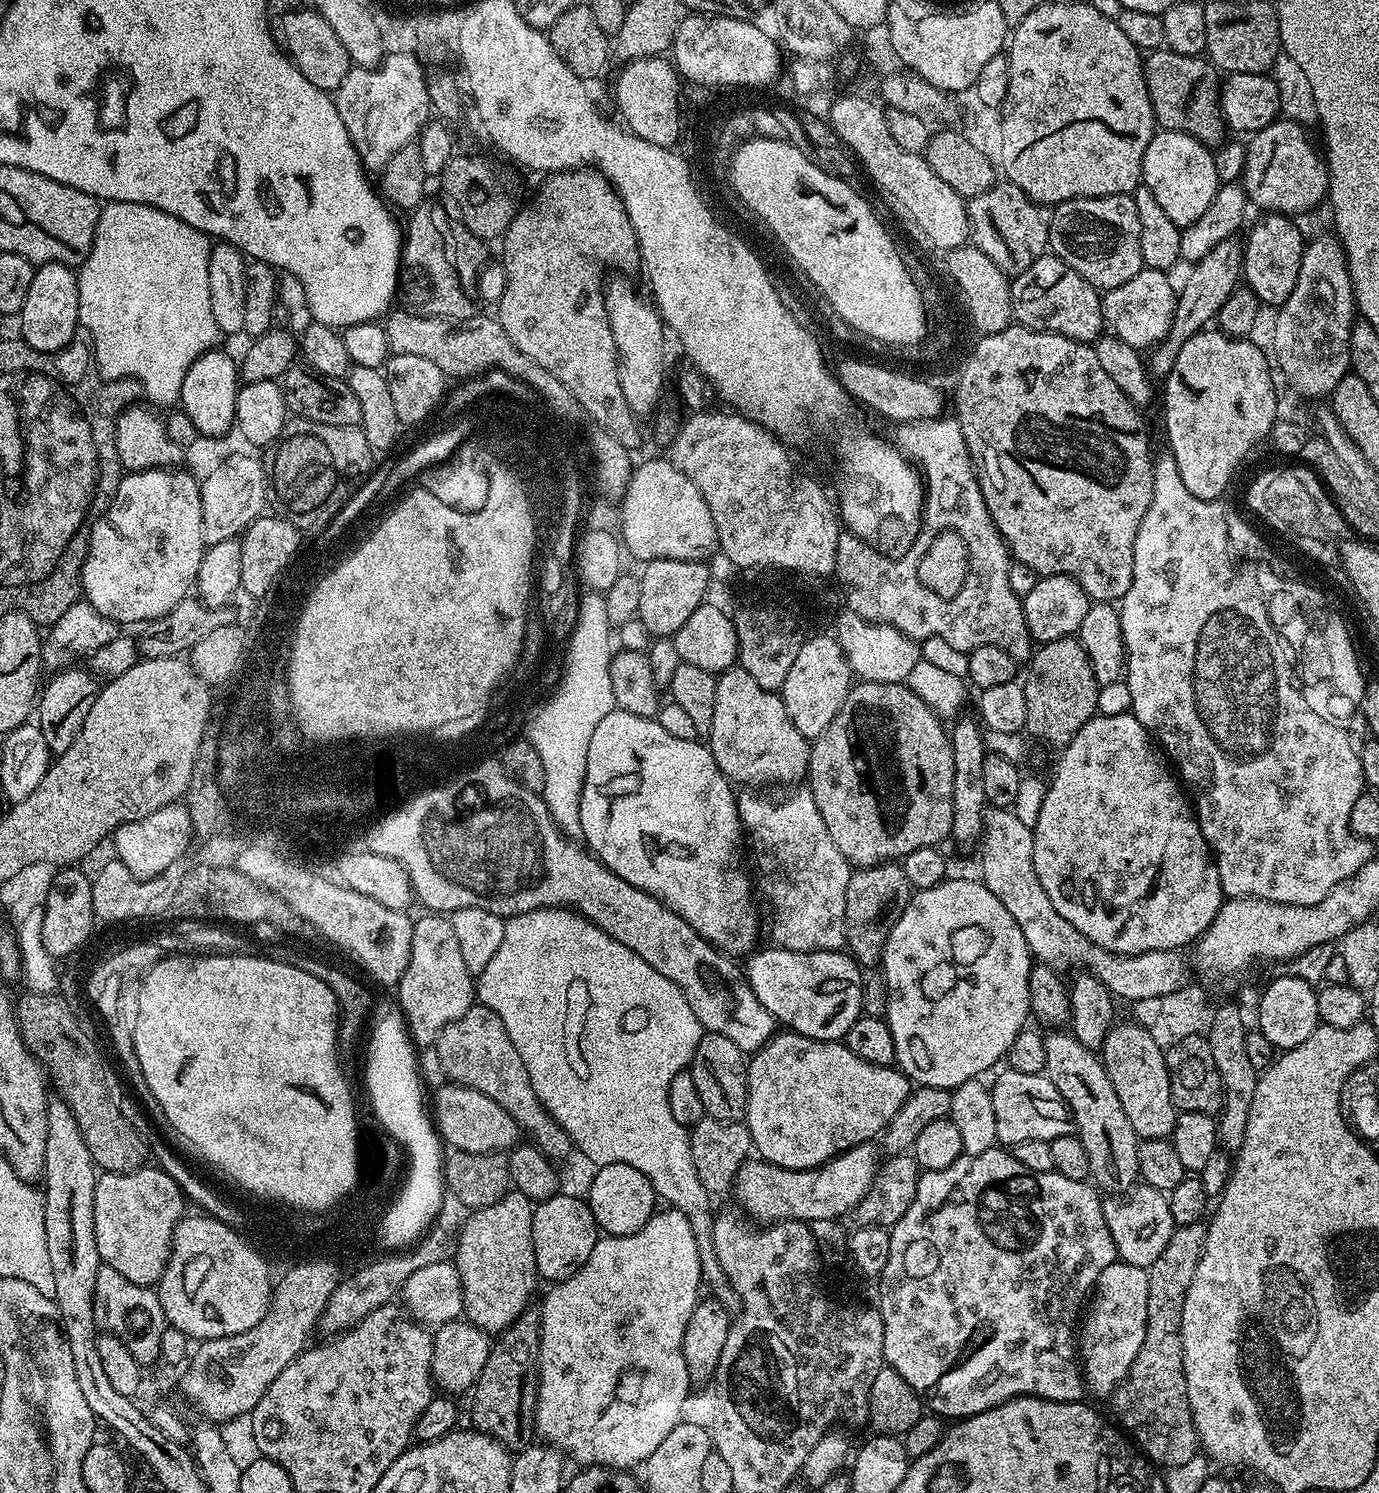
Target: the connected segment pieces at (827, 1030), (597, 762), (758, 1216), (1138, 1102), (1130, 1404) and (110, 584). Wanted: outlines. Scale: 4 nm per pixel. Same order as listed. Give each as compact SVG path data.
M775 946L761 947L747 957L742 975L750 990L770 1010L777 1025L815 1040L843 1041L863 1013L862 992L866 979L861 965L847 951L795 952Z
M617 710L606 714L606 718L602 718L598 726L594 726L594 734L590 738L590 750L586 750L586 778L580 799L580 833L583 843L591 849L596 859L602 861L611 872L618 874L618 878L630 882L630 886L650 894L658 902L674 910L678 918L690 922L690 926L694 926L694 930L703 940L713 944L721 952L733 958L744 958L757 947L756 939L760 936L760 916L756 913L755 902L752 901L754 880L746 867L745 853L744 856L740 853L740 843L742 845L745 843L746 833L738 814L737 793L732 790L734 790L733 785L728 777L722 774L722 770L718 770L714 762L714 754L707 743L699 739L673 738L667 730L662 730L662 726L658 726L658 722L653 717Z
M871 1143L859 1144L838 1154L833 1160L828 1160L821 1168L806 1170L779 1168L759 1158L749 1159L736 1174L736 1200L753 1221L764 1226L777 1224L779 1220L809 1222L843 1218L847 1212L849 1215L856 1208L874 1182L878 1159L876 1160L876 1152L872 1147Z
M1135 1022L1114 1023L1106 1034L1102 1059L1110 1082L1114 1082L1118 1102L1122 1102L1130 1126L1134 1126L1134 1134L1141 1140L1171 1137L1178 1109L1172 1100L1170 1064L1166 1052L1154 1042L1149 1029Z
M1203 1223L1177 1228L1170 1242L1166 1242L1166 1250L1158 1254L1158 1262L1148 1269L1150 1294L1146 1298L1146 1338L1142 1338L1142 1350L1138 1350L1134 1366L1130 1366L1126 1378L1117 1384L1110 1397L1112 1408L1120 1419L1119 1427L1153 1465L1164 1470L1190 1462L1201 1447L1182 1366L1182 1306L1186 1306L1186 1290L1190 1290L1194 1270L1203 1252L1205 1231Z
M147 468L142 472L128 472L121 479L112 504L92 528L88 557L80 571L82 596L94 610L116 621L117 625L139 626L165 616L193 591L206 551L202 534L202 498L200 480L180 471L184 470Z

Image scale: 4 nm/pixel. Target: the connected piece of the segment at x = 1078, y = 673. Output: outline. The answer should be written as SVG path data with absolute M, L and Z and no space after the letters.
M1076 636L1058 638L1049 644L1040 644L1027 661L1028 677L1022 683L1026 694L1027 735L1041 740L1055 750L1062 750L1086 726L1086 722L1097 715L1100 685L1094 678L1090 658Z

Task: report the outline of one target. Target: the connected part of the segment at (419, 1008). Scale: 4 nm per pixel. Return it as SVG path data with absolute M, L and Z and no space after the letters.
M424 914L420 921L417 919L413 923L410 962L402 974L398 991L398 1001L411 1041L421 1049L431 1049L440 1037L440 1031L472 1008L476 996L474 974L462 959L458 937L447 915Z

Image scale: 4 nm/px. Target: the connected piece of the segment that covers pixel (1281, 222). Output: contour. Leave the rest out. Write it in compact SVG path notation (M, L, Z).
M1264 214L1261 220L1249 227L1248 241L1243 241L1243 273L1242 280L1251 288L1261 305L1279 306L1290 298L1290 290L1294 290L1294 282L1298 282L1298 266L1302 266L1302 254L1306 236L1300 233L1295 219L1284 214Z

